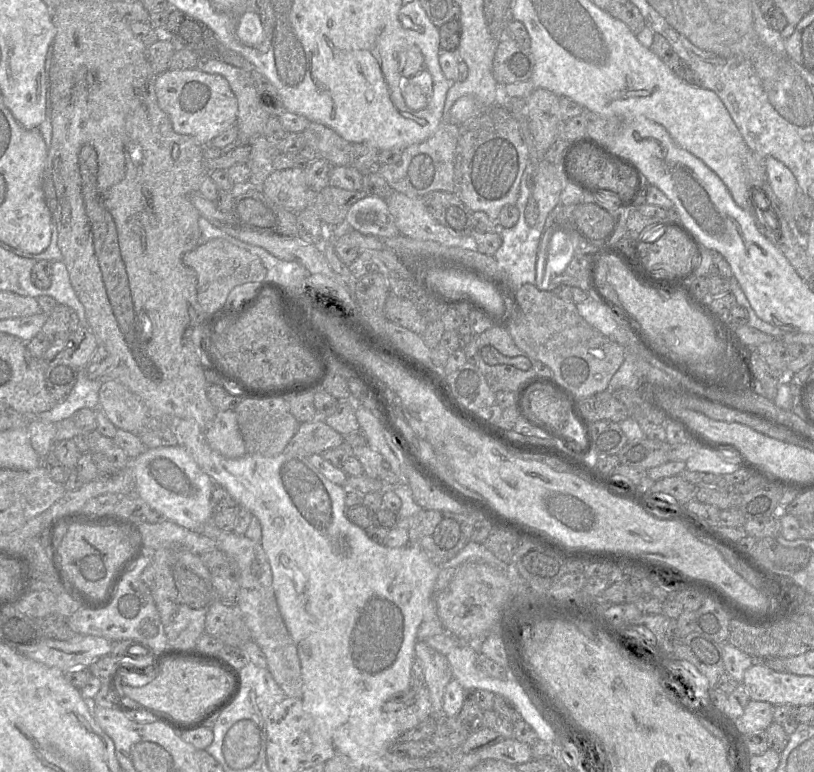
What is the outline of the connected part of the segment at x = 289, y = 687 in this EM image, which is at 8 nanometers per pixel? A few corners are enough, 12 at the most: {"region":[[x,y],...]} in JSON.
{"region":[[211,520],[198,532],[239,568],[236,607],[286,697],[302,699],[300,660],[261,543]]}

